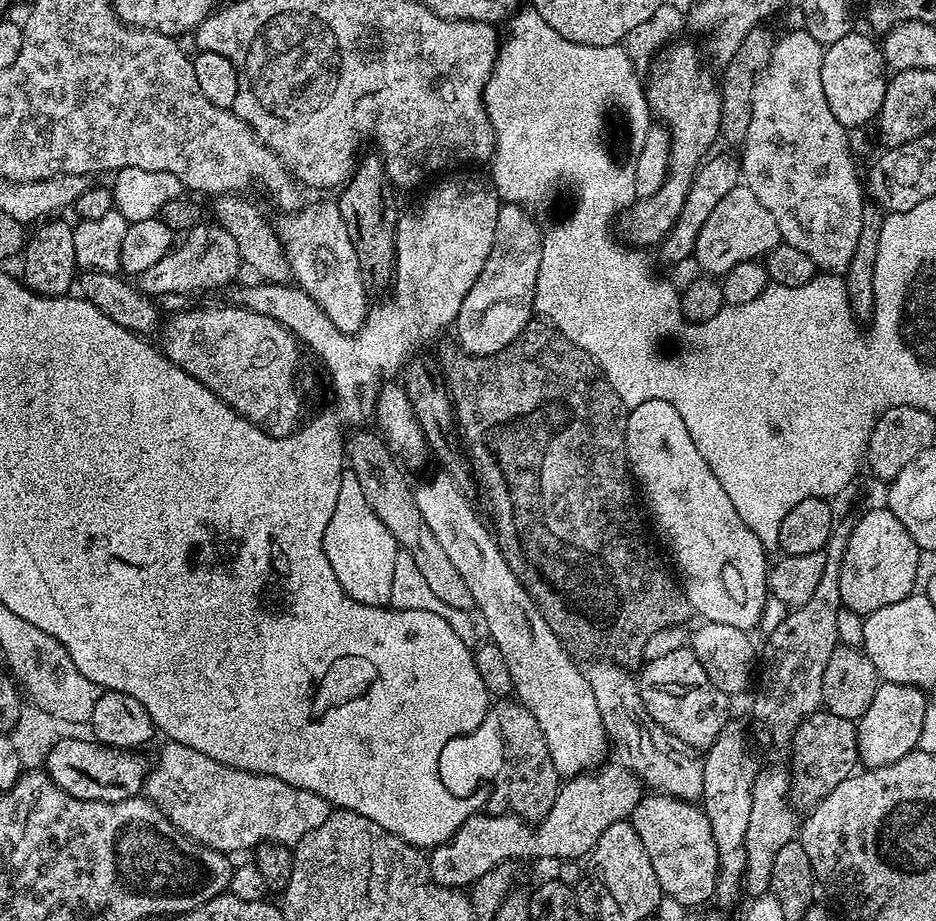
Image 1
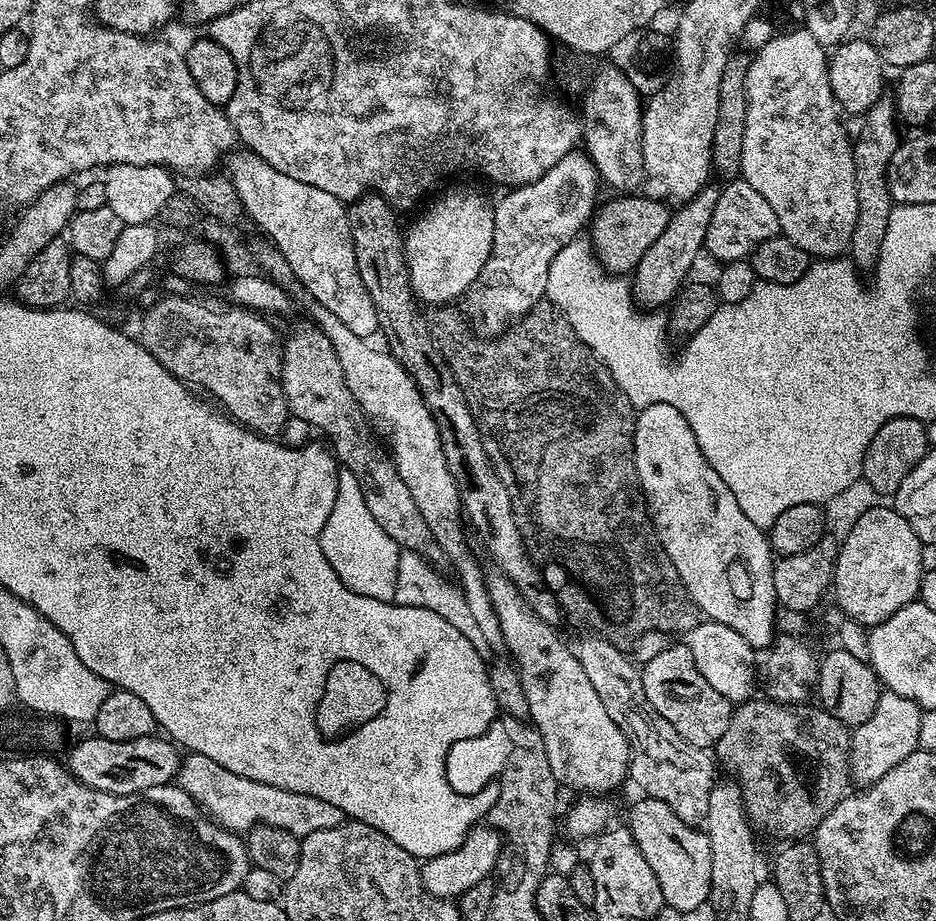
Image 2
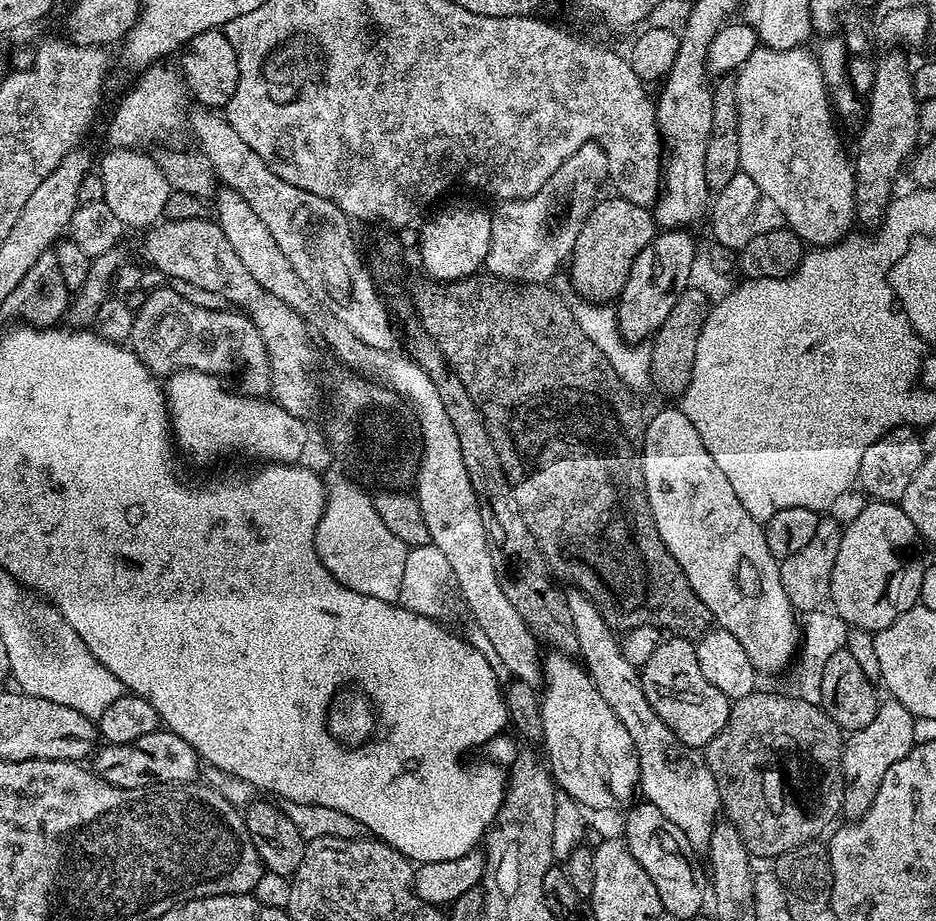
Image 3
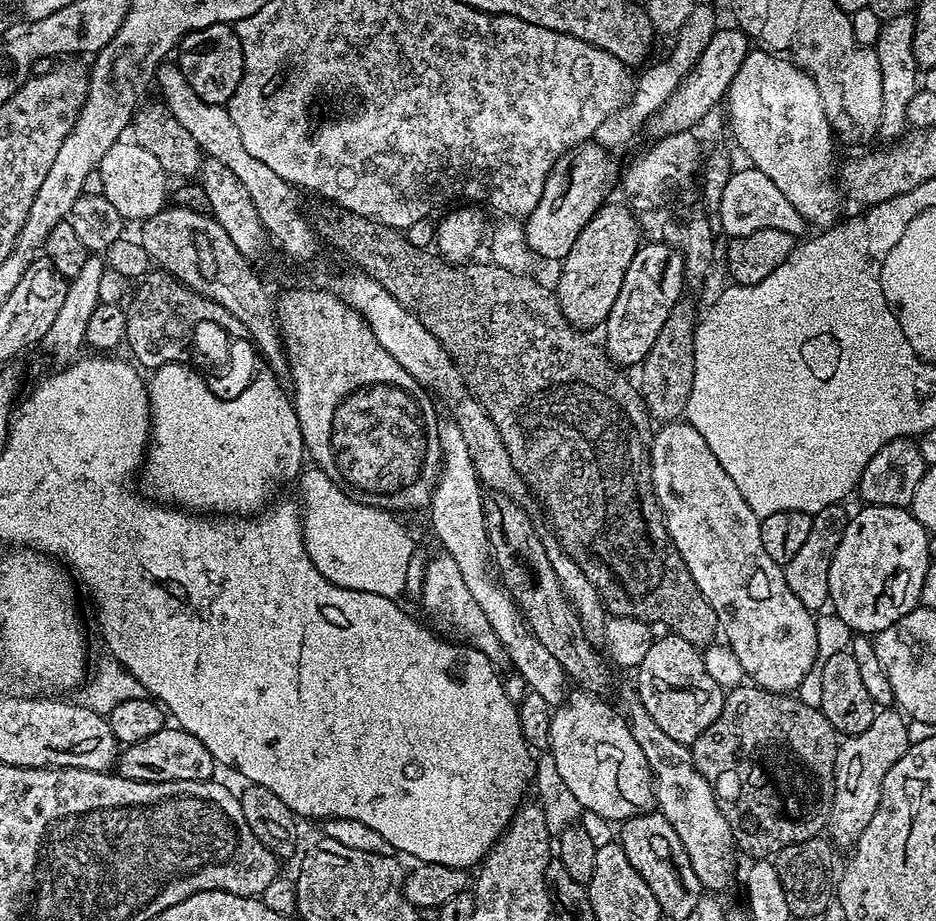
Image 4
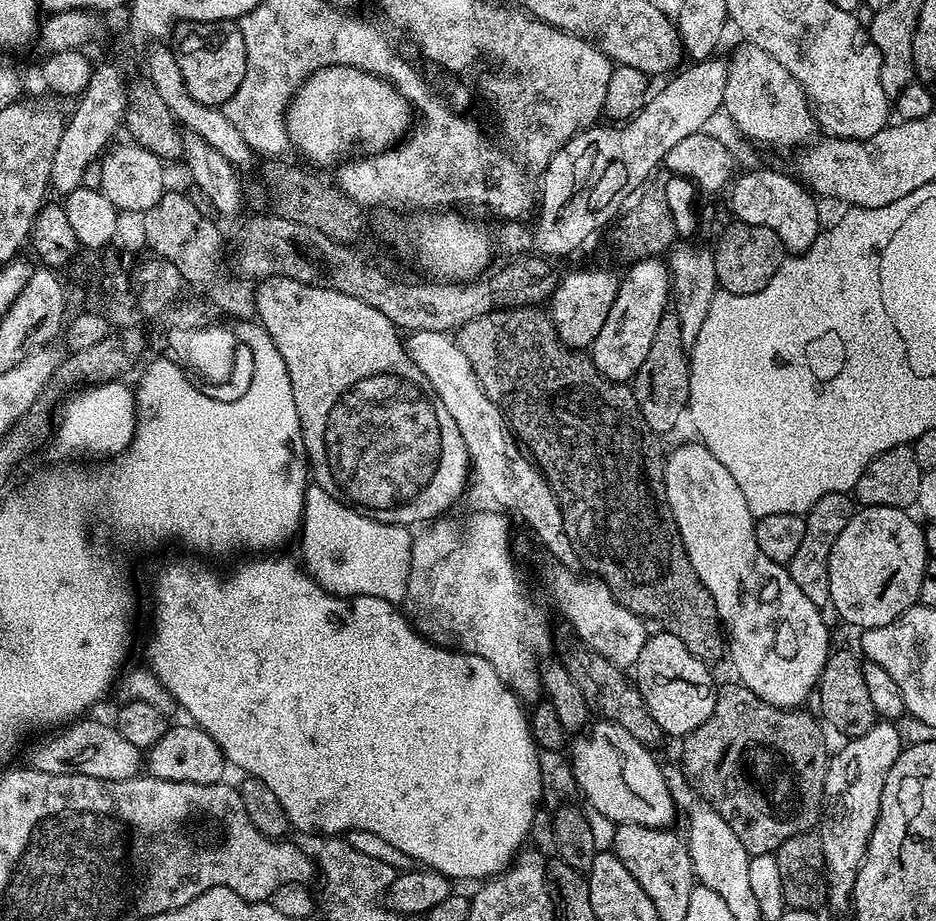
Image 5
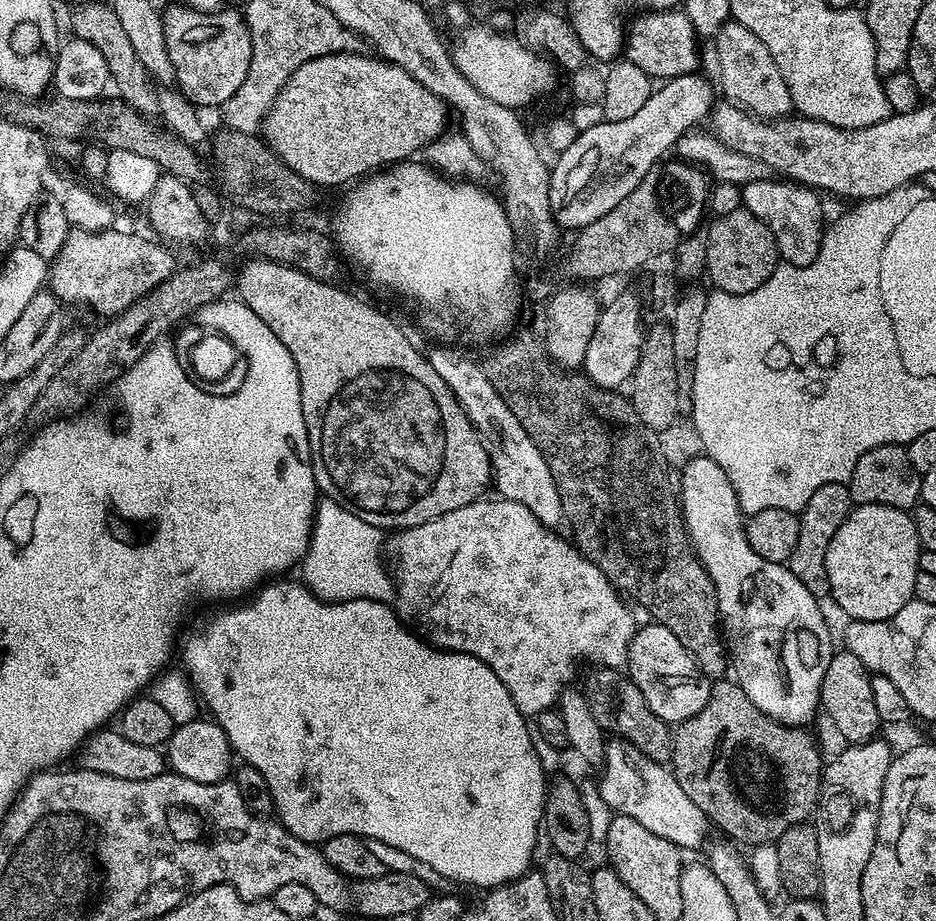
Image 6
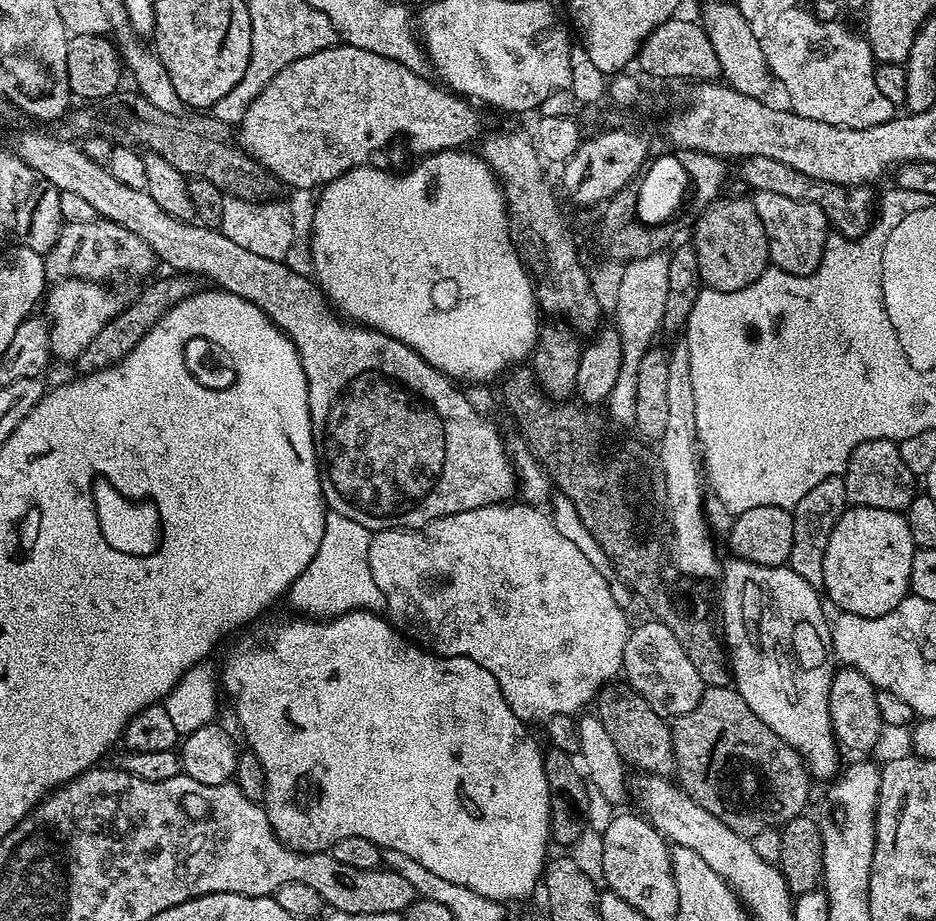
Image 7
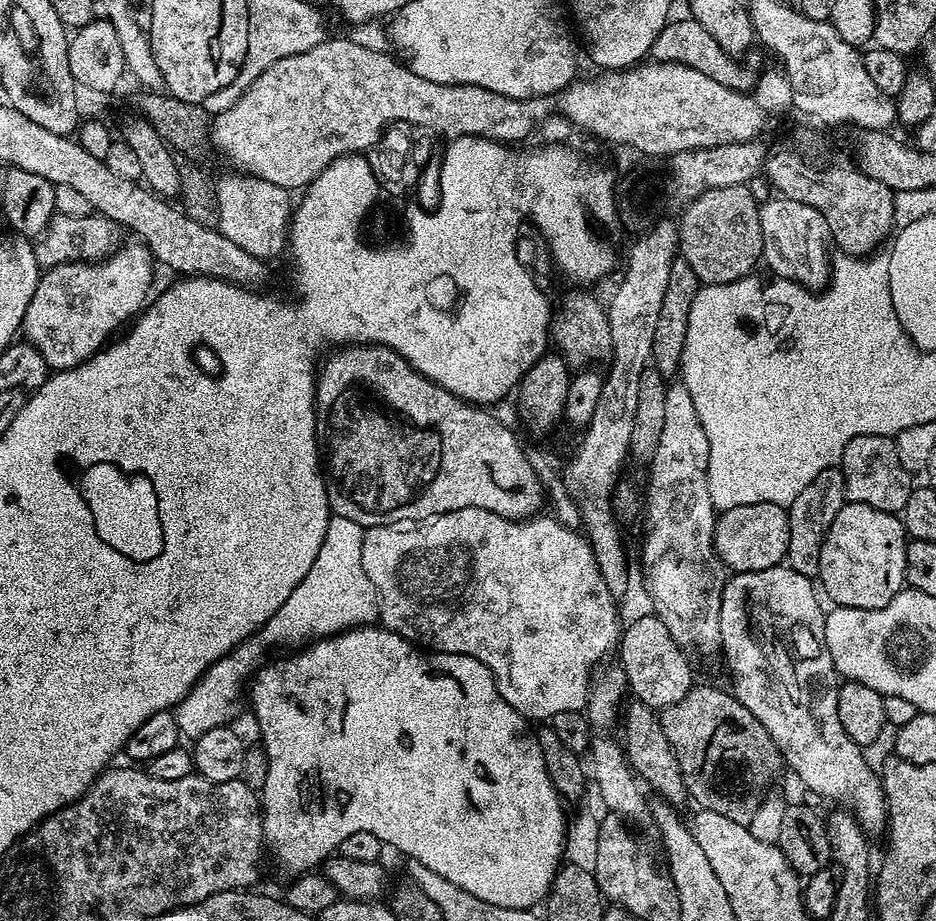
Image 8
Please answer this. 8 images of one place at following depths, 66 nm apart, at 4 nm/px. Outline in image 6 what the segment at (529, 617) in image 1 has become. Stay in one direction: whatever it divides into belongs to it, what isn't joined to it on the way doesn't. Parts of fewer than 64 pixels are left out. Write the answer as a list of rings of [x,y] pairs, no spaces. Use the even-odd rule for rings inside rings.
[[[612,738],[604,745],[604,759],[600,770],[600,796],[604,799],[606,807],[613,808],[611,810],[613,813],[634,818],[634,822],[646,826],[646,830],[658,834],[658,838],[666,838],[666,842],[674,842],[681,850],[696,848],[707,838],[708,828],[710,829],[708,817],[702,814],[702,810],[698,810],[698,806],[694,806],[694,802],[690,802],[690,798],[686,798],[682,786],[678,786],[678,778],[671,767],[646,758],[646,754],[642,754],[642,750],[638,750],[630,742]]]

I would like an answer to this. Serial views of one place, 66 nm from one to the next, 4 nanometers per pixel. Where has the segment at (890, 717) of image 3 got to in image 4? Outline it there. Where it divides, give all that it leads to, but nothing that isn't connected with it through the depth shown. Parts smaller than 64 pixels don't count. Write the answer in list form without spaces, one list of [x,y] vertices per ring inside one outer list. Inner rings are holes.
[[[880,710],[862,734],[847,737],[837,747],[834,798],[826,829],[837,849],[851,849],[856,840],[862,838],[862,830],[870,826],[870,818],[874,818],[874,810],[878,810],[878,802],[882,798],[882,782],[890,766],[894,766],[894,762],[898,762],[908,749],[908,726],[909,721],[899,711]]]

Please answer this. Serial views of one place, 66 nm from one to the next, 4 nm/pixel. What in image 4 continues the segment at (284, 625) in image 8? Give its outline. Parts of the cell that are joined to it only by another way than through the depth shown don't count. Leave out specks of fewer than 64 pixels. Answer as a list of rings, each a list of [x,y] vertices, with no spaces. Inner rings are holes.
[[[310,466],[303,469],[298,485],[304,493],[302,499],[302,521],[304,545],[318,572],[328,581],[344,589],[362,590],[380,597],[399,599],[407,584],[408,564],[416,553],[416,547],[409,532],[397,521],[393,513],[354,502],[345,489],[340,489],[321,468]]]

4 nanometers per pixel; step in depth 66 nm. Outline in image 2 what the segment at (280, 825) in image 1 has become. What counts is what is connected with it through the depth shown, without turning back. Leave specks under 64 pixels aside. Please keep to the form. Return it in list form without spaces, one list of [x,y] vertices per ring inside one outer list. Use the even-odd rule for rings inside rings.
[[[188,752],[180,761],[178,786],[196,799],[197,804],[221,828],[237,834],[247,834],[255,824],[278,826],[290,830],[301,838],[314,834],[314,830],[334,830],[346,817],[338,806],[322,802],[322,798],[310,798],[310,794],[294,794],[290,790],[278,790],[278,786],[266,786],[266,782],[254,782],[242,778],[226,766],[206,758],[206,754]]]

